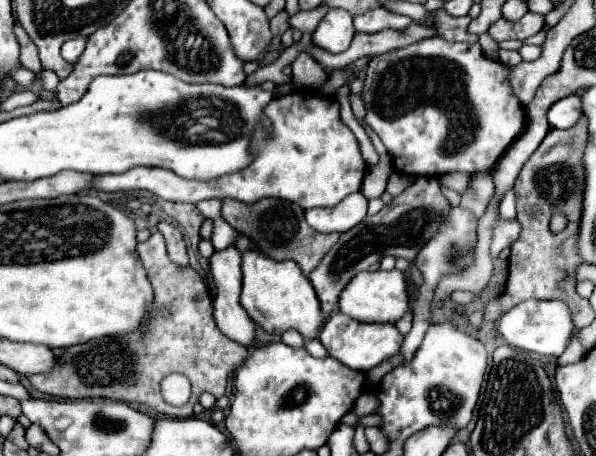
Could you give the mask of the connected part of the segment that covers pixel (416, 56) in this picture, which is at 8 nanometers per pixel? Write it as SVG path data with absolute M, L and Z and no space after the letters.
M432 36L432 38L424 38L416 44L410 44L408 48L396 48L392 52L374 56L368 62L368 68L366 68L362 100L364 100L364 106L366 106L366 122L382 138L388 154L394 160L394 168L402 174L412 174L412 176L440 176L440 174L450 174L452 170L466 172L466 174L490 172L496 166L498 158L512 144L512 140L520 134L520 128L524 128L524 110L520 108L516 96L512 94L512 88L510 88L508 78L506 78L506 68L498 62L492 62L492 60L484 58L482 48L480 48L478 42L474 42L474 44L470 44L470 42L448 42L442 36Z

